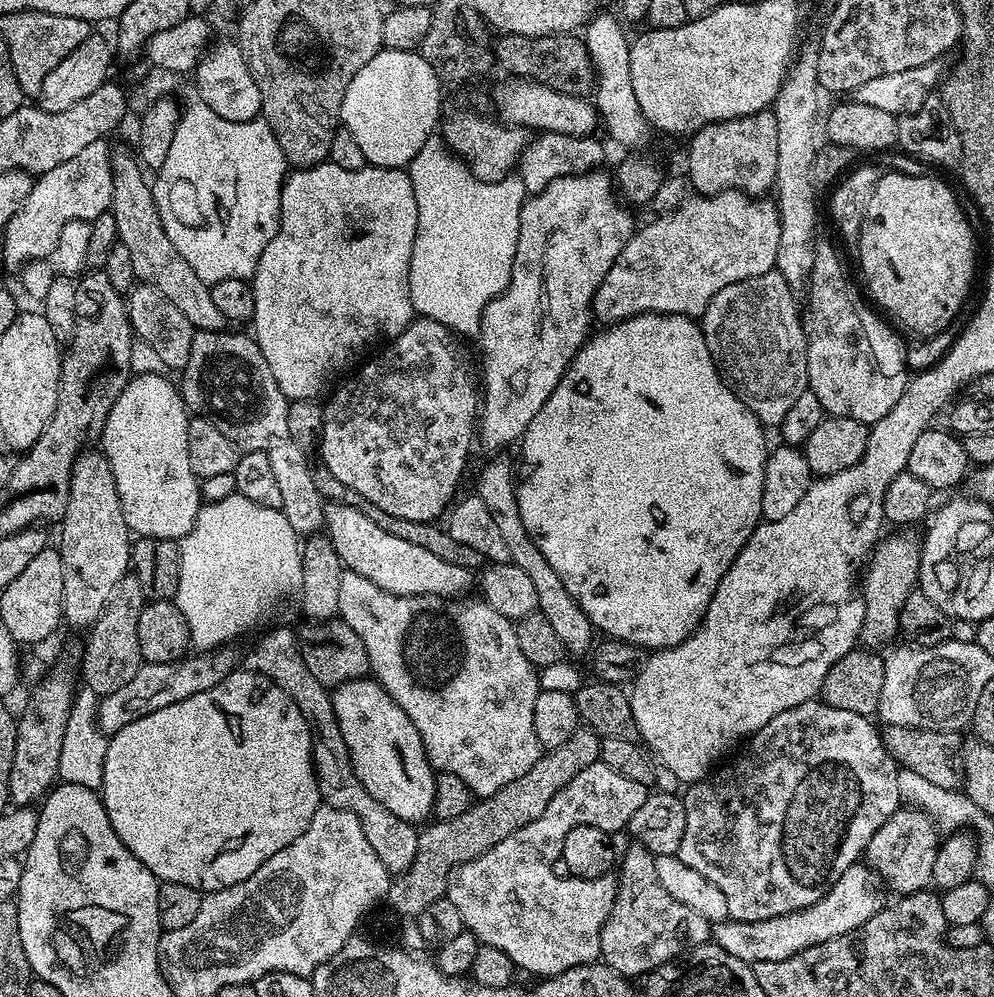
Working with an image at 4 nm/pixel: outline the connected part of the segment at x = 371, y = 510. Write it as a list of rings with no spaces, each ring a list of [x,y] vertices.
[[[293,400],[289,403],[287,439],[293,440],[309,456],[308,468],[312,472],[314,486],[321,498],[334,504],[345,504],[352,507],[353,510],[359,510],[361,514],[366,514],[366,518],[370,518],[370,522],[375,522],[381,530],[386,530],[389,534],[394,534],[406,542],[414,542],[414,546],[423,546],[425,550],[430,550],[430,554],[442,558],[442,562],[454,562],[454,566],[462,566],[469,570],[478,570],[485,565],[484,556],[478,554],[478,550],[450,538],[447,527],[436,522],[410,522],[406,518],[394,518],[394,514],[386,514],[386,510],[378,510],[378,506],[374,506],[374,502],[366,502],[366,498],[362,498],[362,494],[354,494],[354,490],[350,490],[350,486],[342,486],[342,482],[338,482],[338,478],[334,478],[334,474],[330,474],[330,470],[326,470],[322,458],[317,454],[320,451],[320,435],[323,429],[324,409],[316,400]]]

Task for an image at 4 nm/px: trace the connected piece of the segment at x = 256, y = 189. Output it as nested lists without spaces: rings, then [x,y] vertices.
[[[192,98],[188,105],[186,103],[183,105],[180,121],[174,130],[174,142],[170,142],[170,154],[166,154],[166,162],[162,162],[162,166],[155,173],[156,180],[154,179],[152,197],[156,200],[158,214],[162,218],[162,226],[166,230],[166,234],[170,234],[170,242],[174,242],[178,254],[182,254],[182,258],[186,258],[186,262],[190,262],[194,274],[198,274],[198,278],[202,278],[202,282],[211,286],[218,282],[226,282],[226,278],[242,278],[251,281],[258,266],[258,258],[262,258],[262,250],[266,250],[270,238],[274,238],[280,225],[282,186],[284,177],[288,175],[289,171],[290,165],[282,154],[282,146],[278,146],[278,138],[274,138],[274,130],[262,118],[248,122],[226,121],[218,114],[214,114],[214,111],[204,105],[199,98]]]

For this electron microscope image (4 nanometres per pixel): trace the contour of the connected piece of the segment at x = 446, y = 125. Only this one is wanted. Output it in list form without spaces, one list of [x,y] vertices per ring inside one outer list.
[[[456,104],[453,108],[445,107],[438,125],[442,139],[459,159],[467,164],[470,171],[480,180],[489,180],[495,184],[506,178],[519,165],[524,147],[529,144],[530,132],[527,128],[515,128],[513,124],[505,124],[495,115],[487,116],[476,108],[467,108],[464,104]]]

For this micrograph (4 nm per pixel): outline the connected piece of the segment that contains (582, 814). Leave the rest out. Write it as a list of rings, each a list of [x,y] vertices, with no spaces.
[[[599,762],[592,764],[586,770],[582,770],[582,774],[578,774],[578,778],[574,778],[574,782],[570,782],[562,790],[558,790],[558,794],[554,794],[554,798],[550,802],[546,813],[546,825],[548,828],[540,828],[544,826],[533,826],[531,828],[523,828],[514,834],[510,834],[510,838],[506,838],[502,842],[498,842],[498,846],[494,846],[486,854],[482,854],[478,858],[474,858],[470,862],[458,865],[453,868],[449,874],[448,890],[446,899],[454,902],[454,906],[458,909],[458,914],[462,914],[462,922],[465,929],[472,932],[481,945],[489,944],[498,950],[502,950],[502,954],[506,954],[506,958],[510,958],[510,962],[517,969],[520,968],[524,972],[533,972],[536,978],[547,978],[556,976],[560,972],[573,969],[574,966],[595,963],[600,957],[601,950],[601,930],[605,924],[606,918],[609,916],[610,910],[613,908],[614,898],[616,897],[616,881],[617,877],[608,873],[598,879],[578,879],[576,877],[558,877],[552,872],[548,872],[548,864],[553,866],[556,859],[560,858],[562,850],[562,842],[566,842],[566,834],[570,834],[570,830],[574,830],[574,826],[598,826],[598,830],[609,834],[616,834],[616,831],[627,829],[630,818],[638,810],[638,806],[642,806],[642,802],[646,802],[646,798],[650,795],[649,785],[642,782],[634,782],[630,778],[626,778],[622,774],[618,774],[618,770],[610,770],[610,766]]]

